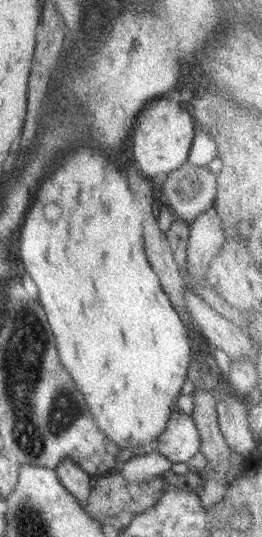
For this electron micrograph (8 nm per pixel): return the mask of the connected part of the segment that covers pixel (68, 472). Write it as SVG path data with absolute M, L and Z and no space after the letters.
M71 459L63 460L55 471L65 489L72 493L82 506L85 506L92 488L89 474Z

